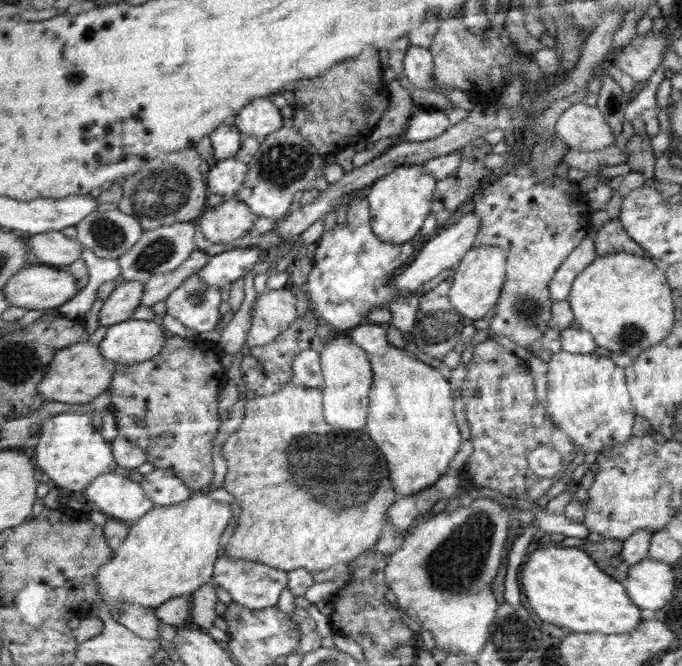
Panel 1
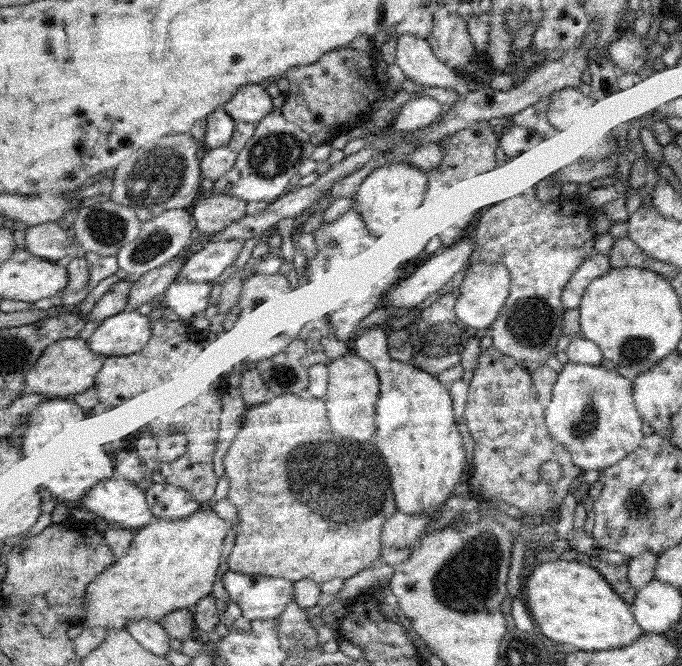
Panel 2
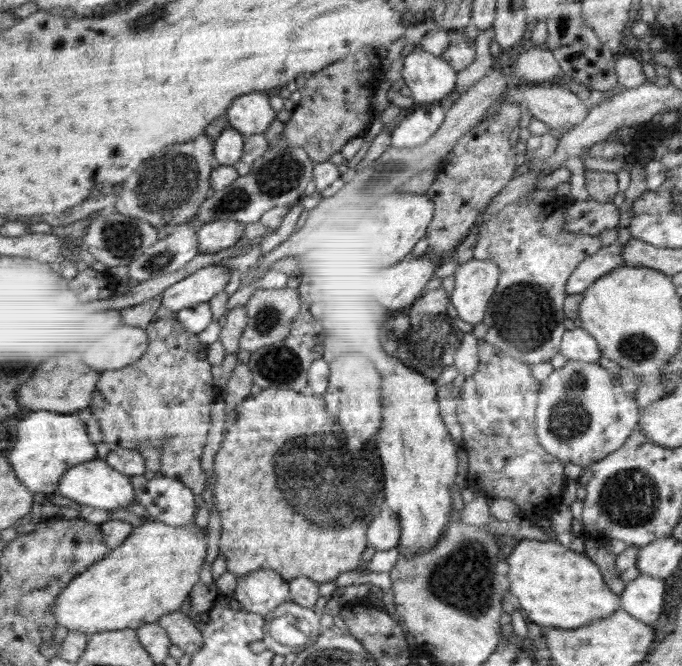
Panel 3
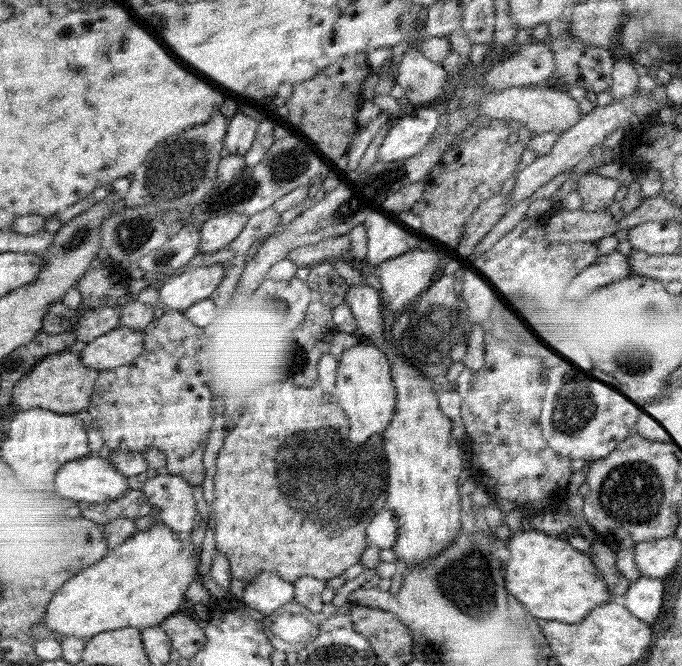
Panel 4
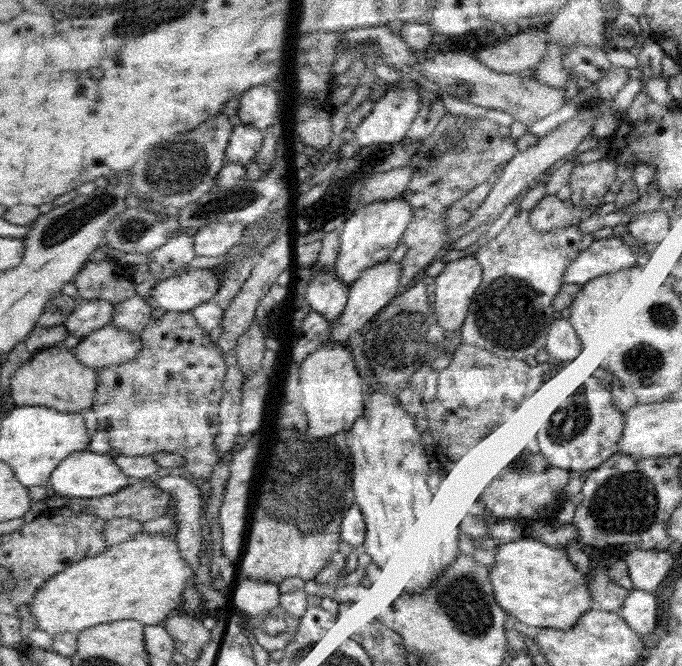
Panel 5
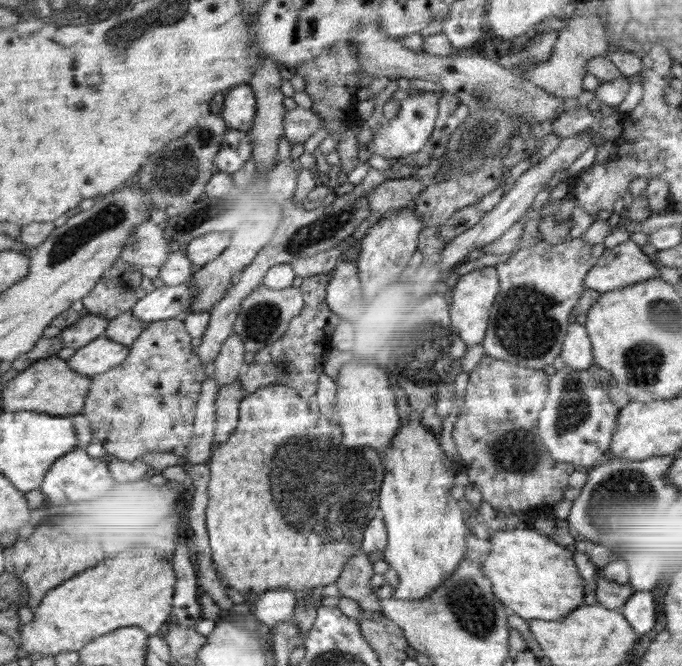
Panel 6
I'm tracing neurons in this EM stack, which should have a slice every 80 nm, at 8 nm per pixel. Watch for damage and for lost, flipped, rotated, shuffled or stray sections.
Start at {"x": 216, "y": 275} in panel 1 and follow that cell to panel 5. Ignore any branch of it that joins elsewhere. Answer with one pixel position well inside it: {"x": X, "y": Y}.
{"x": 181, "y": 293}

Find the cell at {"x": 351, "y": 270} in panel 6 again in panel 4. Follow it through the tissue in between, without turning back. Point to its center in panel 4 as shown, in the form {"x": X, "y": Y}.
{"x": 426, "y": 465}

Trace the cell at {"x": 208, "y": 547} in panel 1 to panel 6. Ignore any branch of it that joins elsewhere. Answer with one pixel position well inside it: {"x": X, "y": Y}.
{"x": 135, "y": 589}

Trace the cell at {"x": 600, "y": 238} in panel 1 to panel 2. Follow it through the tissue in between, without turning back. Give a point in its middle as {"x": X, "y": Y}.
{"x": 625, "y": 253}

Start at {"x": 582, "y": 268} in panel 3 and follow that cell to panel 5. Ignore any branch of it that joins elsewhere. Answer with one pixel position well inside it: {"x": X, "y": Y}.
{"x": 608, "y": 256}

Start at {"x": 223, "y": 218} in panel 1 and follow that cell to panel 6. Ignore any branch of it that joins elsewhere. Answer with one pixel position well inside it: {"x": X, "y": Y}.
{"x": 204, "y": 250}

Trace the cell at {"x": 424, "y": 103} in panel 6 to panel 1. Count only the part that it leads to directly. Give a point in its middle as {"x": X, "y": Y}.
{"x": 428, "y": 125}

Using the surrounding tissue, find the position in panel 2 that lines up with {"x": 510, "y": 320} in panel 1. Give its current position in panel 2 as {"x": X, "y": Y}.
{"x": 515, "y": 330}

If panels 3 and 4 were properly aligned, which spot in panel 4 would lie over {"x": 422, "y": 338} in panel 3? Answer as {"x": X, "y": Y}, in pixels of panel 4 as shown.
{"x": 430, "y": 328}

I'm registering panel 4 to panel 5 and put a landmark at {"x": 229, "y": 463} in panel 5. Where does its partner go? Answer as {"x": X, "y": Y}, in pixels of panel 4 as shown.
{"x": 212, "y": 459}

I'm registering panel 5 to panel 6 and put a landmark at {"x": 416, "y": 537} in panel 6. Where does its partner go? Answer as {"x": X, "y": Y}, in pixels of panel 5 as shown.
{"x": 392, "y": 526}

